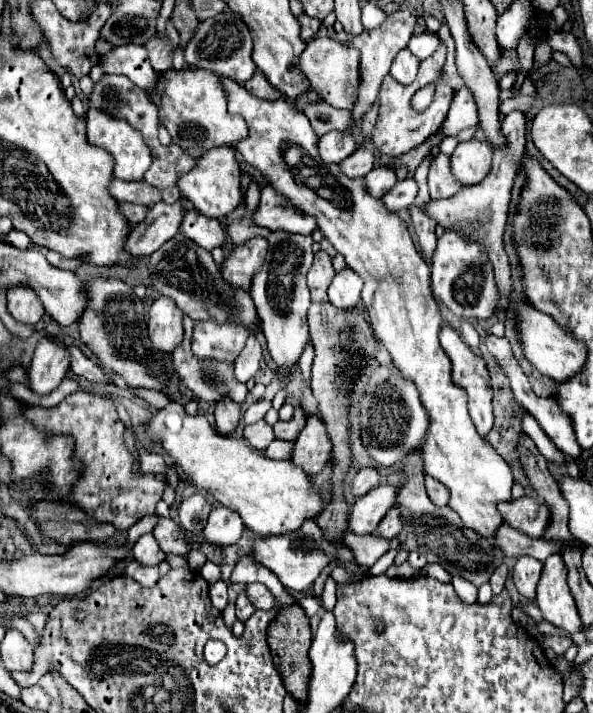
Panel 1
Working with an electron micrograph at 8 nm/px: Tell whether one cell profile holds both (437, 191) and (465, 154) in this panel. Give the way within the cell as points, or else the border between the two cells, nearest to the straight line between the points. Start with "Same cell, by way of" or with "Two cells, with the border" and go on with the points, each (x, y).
Two cells, with the border (451, 155), (452, 173), (454, 174), (454, 177), (458, 178), (458, 181), (461, 181), (463, 183), (463, 186)

